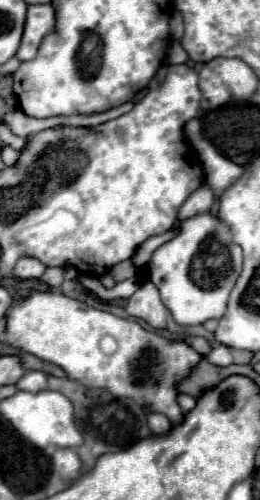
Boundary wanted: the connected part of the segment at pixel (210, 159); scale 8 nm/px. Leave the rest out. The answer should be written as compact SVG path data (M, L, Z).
M196 117L196 119L188 121L184 131L186 131L190 145L196 149L196 153L202 161L202 167L204 167L204 173L206 173L206 183L216 191L216 195L220 195L228 185L232 185L232 181L236 181L236 177L240 177L244 167L222 157L212 147L212 143L202 133L202 119Z

